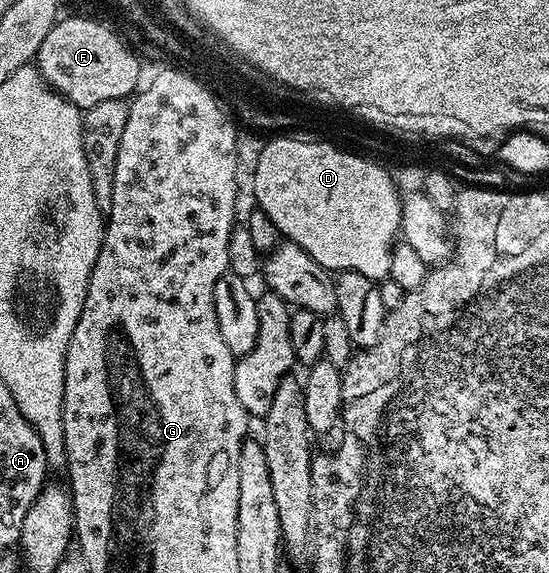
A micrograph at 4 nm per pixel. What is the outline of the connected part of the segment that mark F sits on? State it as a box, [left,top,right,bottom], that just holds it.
[37,16,141,111]

